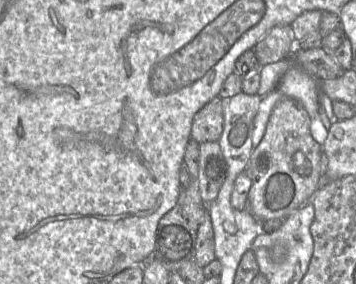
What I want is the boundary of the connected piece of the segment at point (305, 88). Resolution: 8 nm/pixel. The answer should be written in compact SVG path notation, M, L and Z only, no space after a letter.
M299 65L289 68L276 88L264 96L259 104L254 119L253 150L259 145L265 134L273 107L282 98L292 98L302 104L311 120L311 135L322 146L329 130L325 128L320 118L319 92L320 81L318 79L305 72Z

